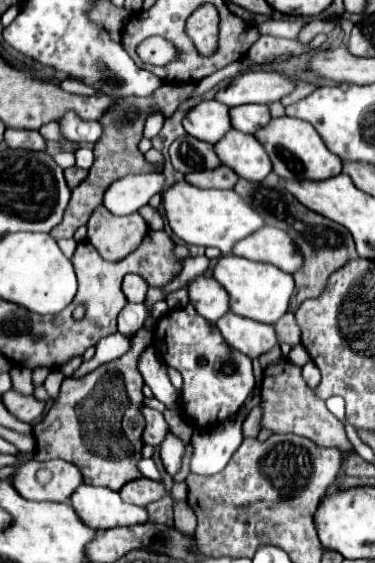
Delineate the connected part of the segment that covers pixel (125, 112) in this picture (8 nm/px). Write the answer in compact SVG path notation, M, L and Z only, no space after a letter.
M165 83L151 97L121 97L101 115L99 123L101 123L103 135L93 145L93 155L95 155L93 167L89 169L89 175L85 177L85 181L81 185L77 185L75 191L71 191L71 199L69 199L69 205L65 209L63 221L55 229L51 229L51 233L49 233L53 239L73 237L73 233L81 225L85 225L89 221L91 213L101 205L103 193L113 181L117 181L125 175L139 175L139 173L149 173L151 171L151 165L143 159L143 153L137 147L139 141L143 139L145 119L153 111L159 111L163 117L171 117L175 113L175 109L179 107L179 103L193 95L195 87L197 87L195 83Z

